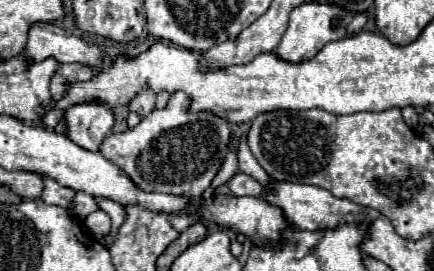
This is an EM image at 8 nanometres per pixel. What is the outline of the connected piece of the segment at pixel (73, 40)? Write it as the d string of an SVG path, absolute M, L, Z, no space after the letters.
M33 23L23 53L33 61L55 57L59 63L77 61L91 67L99 67L103 63L103 53L99 47L87 45L77 35L63 31L55 23Z

